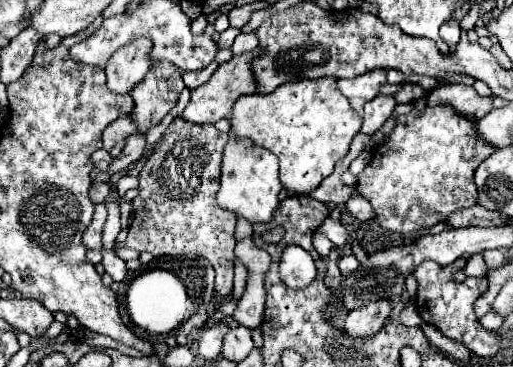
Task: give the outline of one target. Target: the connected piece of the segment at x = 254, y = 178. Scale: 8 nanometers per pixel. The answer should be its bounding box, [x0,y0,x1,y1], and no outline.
[217,135,279,223]

